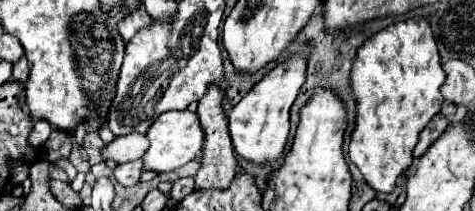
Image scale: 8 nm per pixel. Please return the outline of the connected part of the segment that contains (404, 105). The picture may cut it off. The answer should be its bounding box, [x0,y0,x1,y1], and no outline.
[350,18,446,192]

